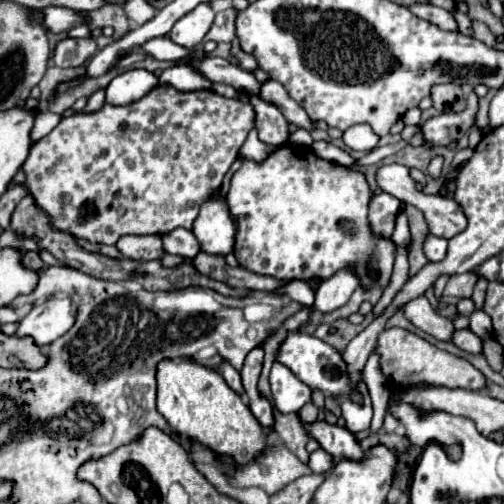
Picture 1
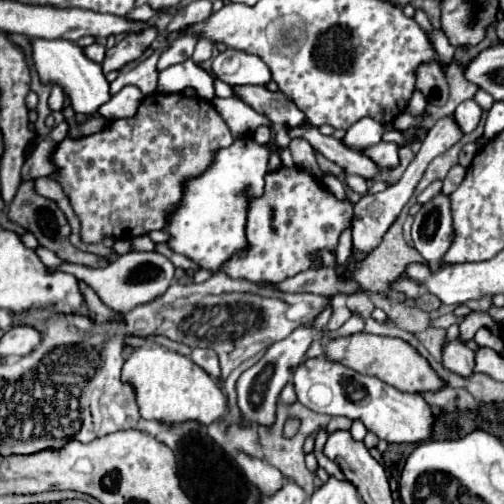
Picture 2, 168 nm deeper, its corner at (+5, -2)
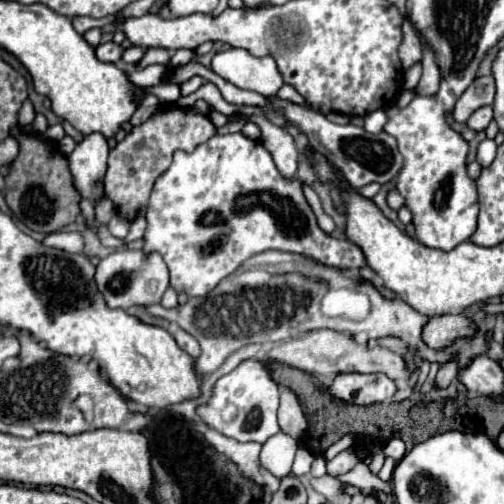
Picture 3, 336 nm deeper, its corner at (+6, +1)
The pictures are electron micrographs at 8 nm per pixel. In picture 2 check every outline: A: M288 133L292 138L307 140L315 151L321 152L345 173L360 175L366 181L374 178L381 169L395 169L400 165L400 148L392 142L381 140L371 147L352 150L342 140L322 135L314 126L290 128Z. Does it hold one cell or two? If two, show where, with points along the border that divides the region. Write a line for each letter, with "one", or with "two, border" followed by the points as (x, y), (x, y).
A: two, border (357, 152), (364, 154), (378, 170)

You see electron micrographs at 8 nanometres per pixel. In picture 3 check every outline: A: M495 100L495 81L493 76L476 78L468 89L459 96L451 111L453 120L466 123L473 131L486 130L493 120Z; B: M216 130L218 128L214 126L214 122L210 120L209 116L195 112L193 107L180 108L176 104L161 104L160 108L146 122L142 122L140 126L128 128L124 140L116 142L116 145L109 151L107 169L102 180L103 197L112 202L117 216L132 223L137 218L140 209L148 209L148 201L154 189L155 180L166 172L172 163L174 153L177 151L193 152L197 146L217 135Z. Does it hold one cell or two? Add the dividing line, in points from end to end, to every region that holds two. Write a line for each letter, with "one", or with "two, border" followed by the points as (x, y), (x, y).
A: two, border (492, 105), (481, 105), (467, 118), (466, 122)
B: one

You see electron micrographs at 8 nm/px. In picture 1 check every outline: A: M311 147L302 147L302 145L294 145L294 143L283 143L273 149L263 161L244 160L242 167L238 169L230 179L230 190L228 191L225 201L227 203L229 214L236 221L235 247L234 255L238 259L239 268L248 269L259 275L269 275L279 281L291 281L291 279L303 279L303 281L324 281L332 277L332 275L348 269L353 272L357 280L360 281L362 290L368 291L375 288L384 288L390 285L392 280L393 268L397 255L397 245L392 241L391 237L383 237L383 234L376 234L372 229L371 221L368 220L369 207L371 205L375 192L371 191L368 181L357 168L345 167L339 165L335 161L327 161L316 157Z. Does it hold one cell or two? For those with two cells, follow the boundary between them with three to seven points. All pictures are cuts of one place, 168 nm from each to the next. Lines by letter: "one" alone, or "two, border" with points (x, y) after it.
A: one

